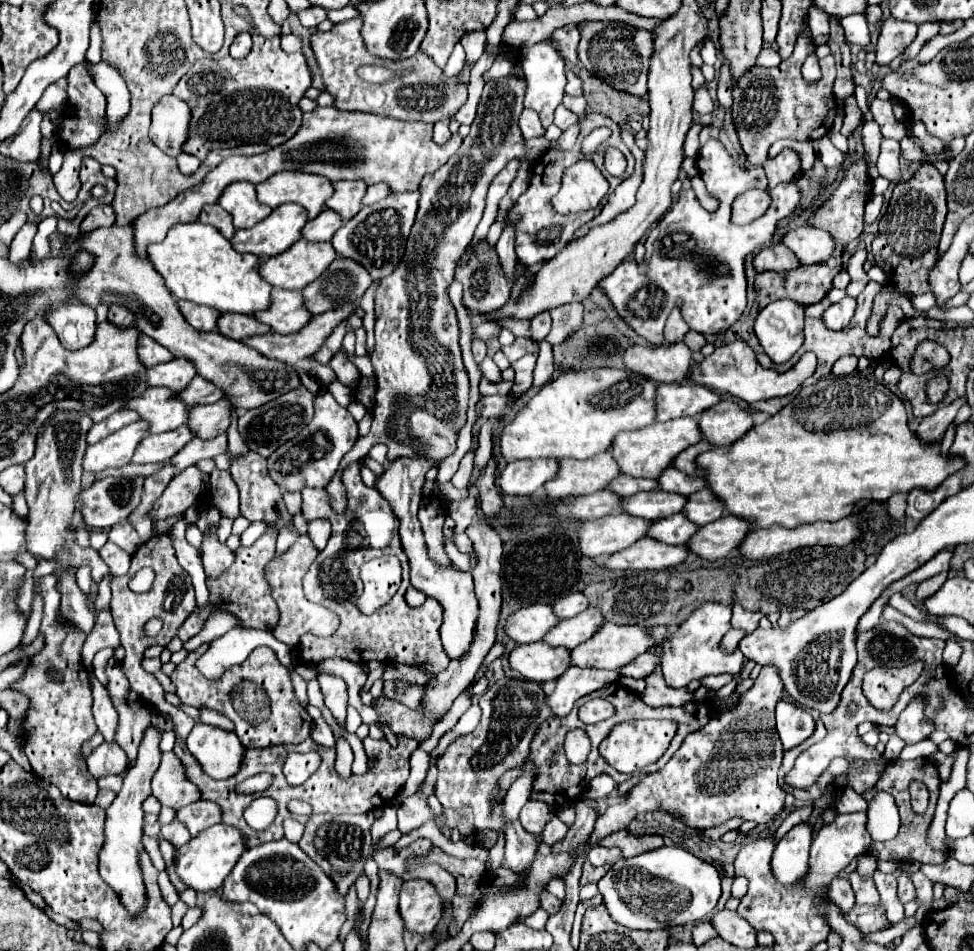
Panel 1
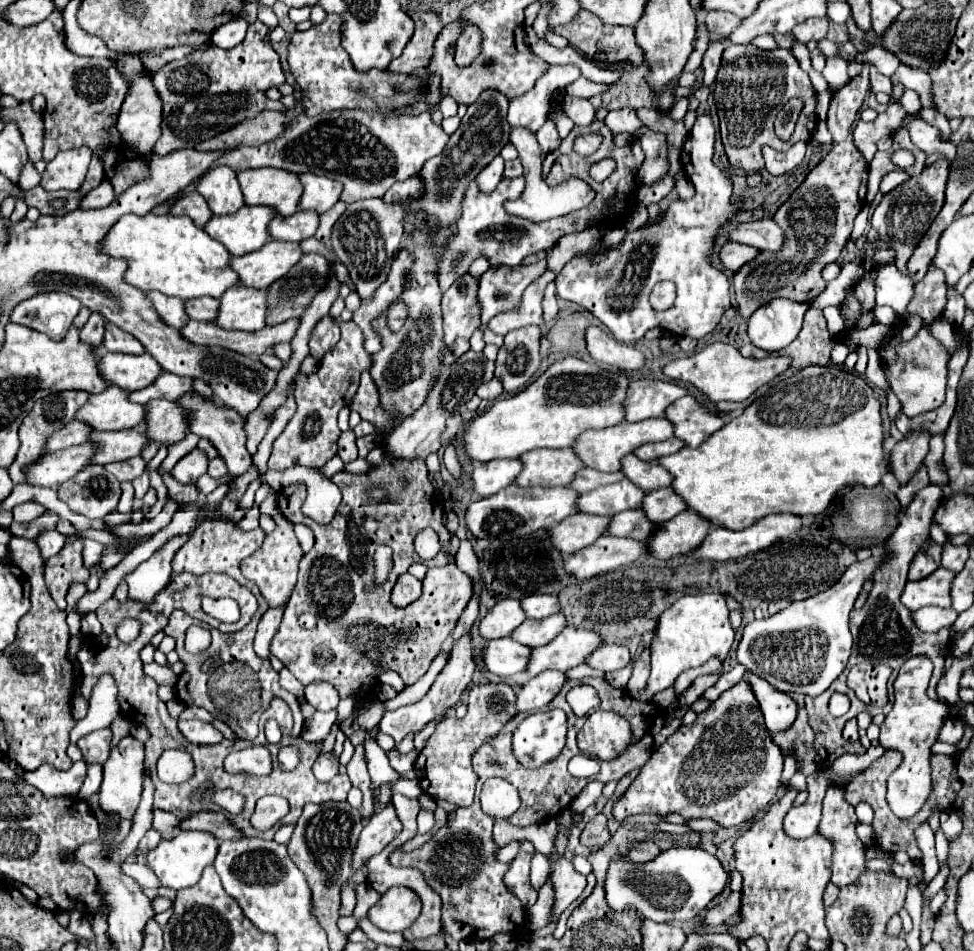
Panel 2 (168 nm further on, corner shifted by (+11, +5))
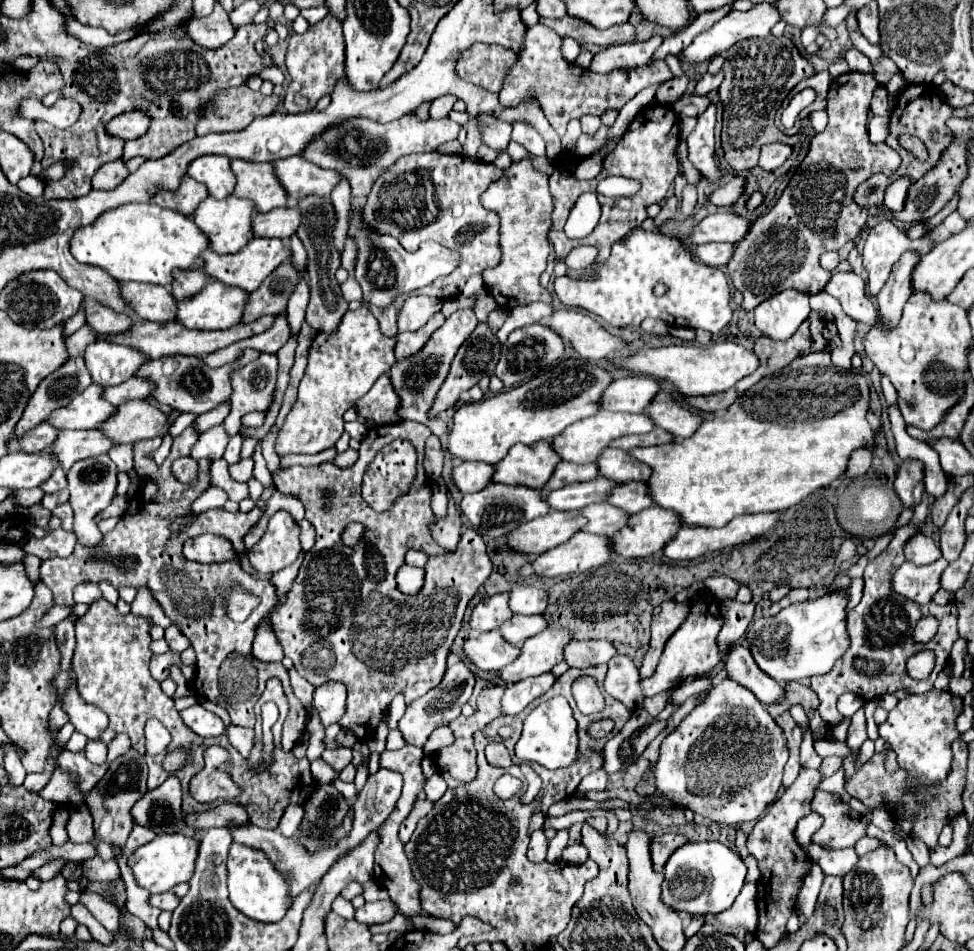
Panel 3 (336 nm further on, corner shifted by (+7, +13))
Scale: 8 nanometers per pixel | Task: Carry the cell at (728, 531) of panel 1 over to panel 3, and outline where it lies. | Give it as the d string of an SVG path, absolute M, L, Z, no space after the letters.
M650 506L638 514L628 518L628 524L610 536L610 550L616 556L626 560L646 558L658 550L662 550L664 542L680 530L680 522L676 522L676 514L672 510L660 510L660 506Z

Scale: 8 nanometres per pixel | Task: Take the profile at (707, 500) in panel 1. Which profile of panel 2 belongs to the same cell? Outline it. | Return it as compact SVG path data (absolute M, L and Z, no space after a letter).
M660 488L646 494L642 510L648 514L648 518L652 518L652 522L664 524L668 522L668 518L674 518L680 512L686 512L688 506L674 492L674 488Z

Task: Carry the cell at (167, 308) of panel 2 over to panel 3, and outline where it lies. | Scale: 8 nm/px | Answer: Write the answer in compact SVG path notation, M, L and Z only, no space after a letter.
M122 282L120 296L126 306L140 318L150 322L170 322L176 314L176 302L168 288L148 286L142 282Z

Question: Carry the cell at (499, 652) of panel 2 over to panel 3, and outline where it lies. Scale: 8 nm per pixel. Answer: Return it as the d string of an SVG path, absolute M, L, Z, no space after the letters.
M498 630L484 632L478 638L472 634L464 642L462 650L474 666L486 672L492 672L492 670L496 672L502 666L508 666L508 662L514 662L516 658L516 646L512 646L510 642L504 642Z

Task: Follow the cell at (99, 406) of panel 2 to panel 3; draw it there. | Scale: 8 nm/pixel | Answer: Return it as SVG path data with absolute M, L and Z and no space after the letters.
M88 386L80 396L76 396L68 406L52 410L48 416L48 424L56 430L90 430L98 428L100 422L108 420L116 408L108 406L104 398L100 398L100 386Z

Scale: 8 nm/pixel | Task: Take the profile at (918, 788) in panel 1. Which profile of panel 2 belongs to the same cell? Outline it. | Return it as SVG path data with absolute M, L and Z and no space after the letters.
M894 684L894 690L894 708L880 726L880 744L884 748L894 748L904 754L900 768L888 778L888 804L900 820L908 820L922 808L930 794L930 746L936 742L938 730L948 718L948 708L936 700L930 700L926 688L908 690L904 698L902 684Z

